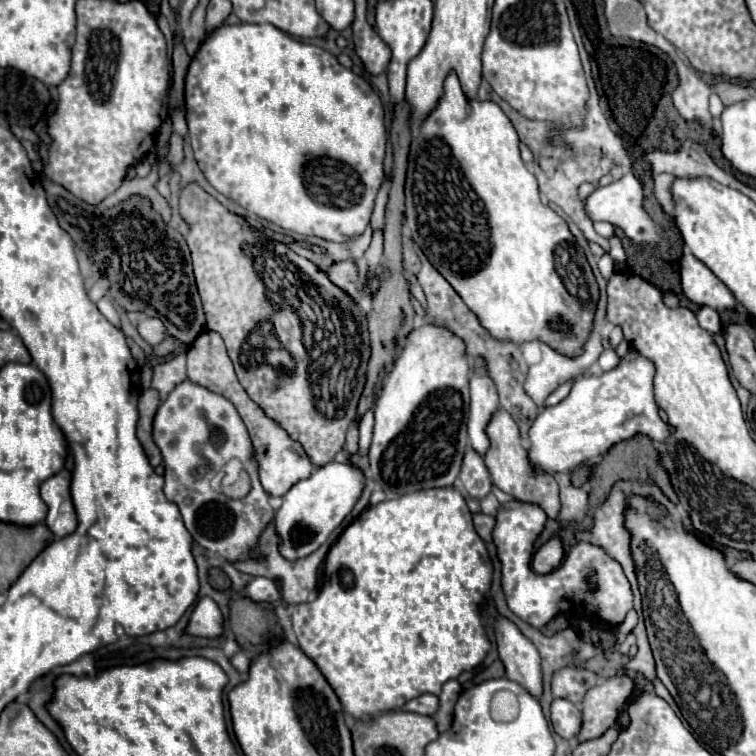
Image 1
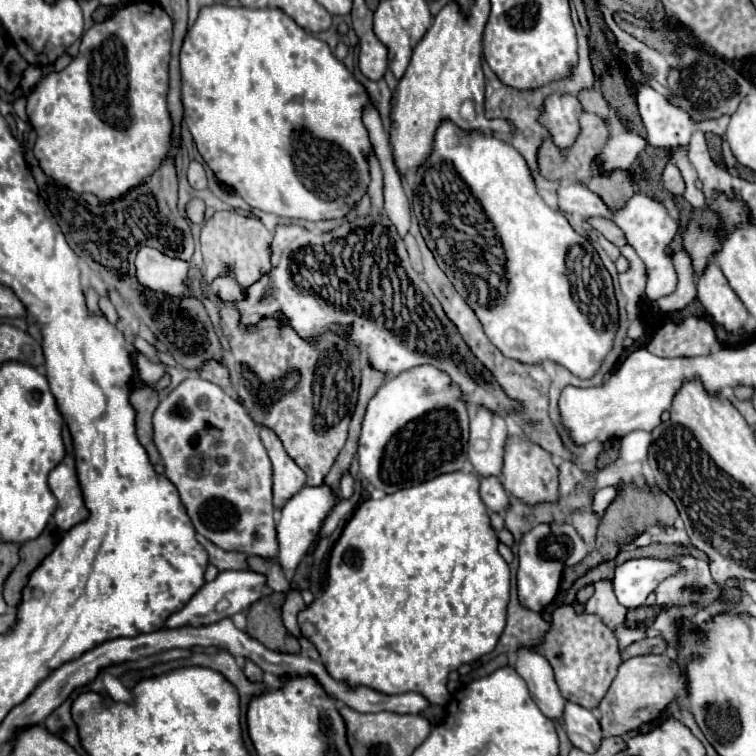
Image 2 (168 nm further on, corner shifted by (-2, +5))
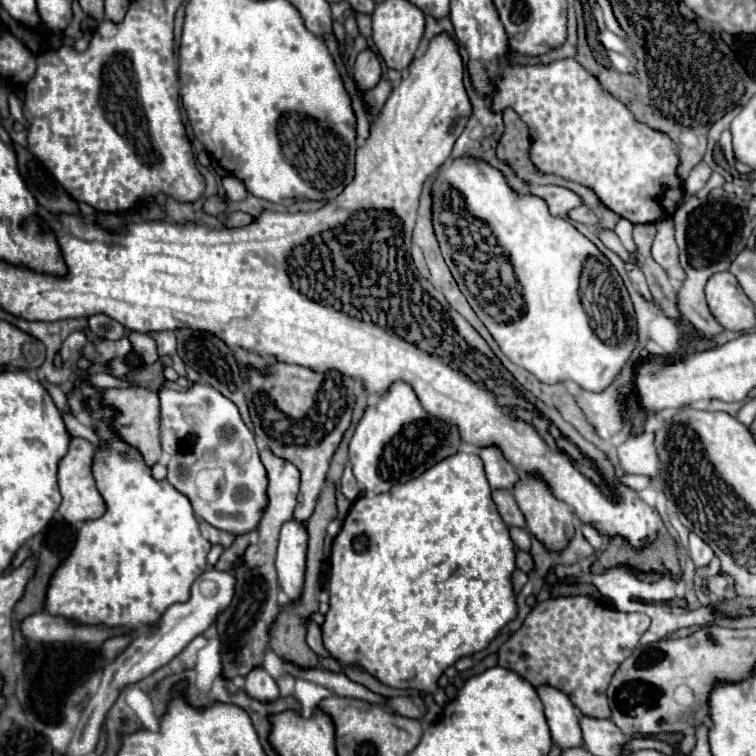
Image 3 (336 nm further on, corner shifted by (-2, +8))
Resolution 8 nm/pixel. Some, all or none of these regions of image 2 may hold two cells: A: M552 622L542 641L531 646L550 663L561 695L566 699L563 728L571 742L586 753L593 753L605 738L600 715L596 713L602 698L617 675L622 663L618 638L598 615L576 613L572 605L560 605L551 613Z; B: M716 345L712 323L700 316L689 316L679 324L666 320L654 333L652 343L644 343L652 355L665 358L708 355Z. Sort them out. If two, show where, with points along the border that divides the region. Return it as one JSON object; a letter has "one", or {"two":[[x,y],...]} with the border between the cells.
{"A":{"two":[[566,702],[575,702],[595,711]]},"B":"one"}

